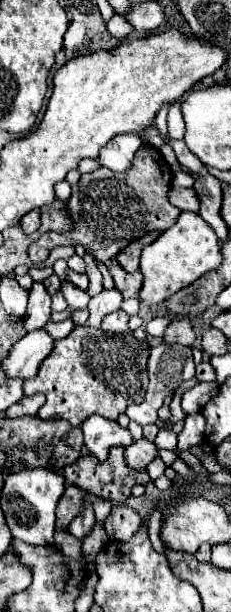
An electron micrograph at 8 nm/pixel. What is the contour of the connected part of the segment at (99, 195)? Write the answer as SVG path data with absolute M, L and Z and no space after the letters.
M141 145L135 159L133 159L133 165L129 171L123 171L123 173L115 173L115 171L109 171L107 167L99 167L97 171L93 173L85 173L81 175L79 183L73 185L73 193L67 201L67 211L75 223L75 227L69 231L69 233L47 233L43 237L39 237L31 247L29 247L29 259L33 263L43 263L51 249L55 245L83 245L87 249L87 253L91 253L97 261L107 261L111 257L115 257L121 249L125 249L133 239L141 239L143 235L147 235L149 231L165 231L169 229L177 215L181 213L177 207L173 207L167 199L167 193L171 189L171 171L169 171L169 165L165 163L165 159L161 157L159 149L155 149L153 145Z

